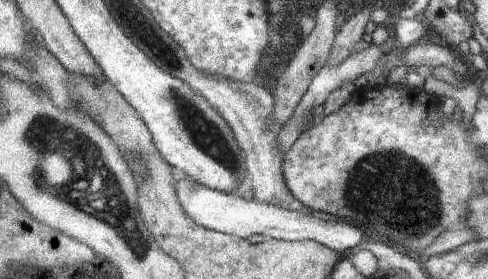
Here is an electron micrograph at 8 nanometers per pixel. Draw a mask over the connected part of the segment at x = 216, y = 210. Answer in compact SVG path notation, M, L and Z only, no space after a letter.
M177 175L175 185L179 202L196 223L201 226L233 235L235 238L246 239L252 234L262 234L265 239L285 239L288 241L312 240L323 243L331 250L345 253L346 250L355 248L359 242L371 240L366 231L359 227L354 227L345 220L322 220L317 216L298 213L297 211L288 211L281 207L267 203L255 202L255 200L246 200L240 194L237 196L224 193L215 189L209 189L199 184L191 184L183 175Z

